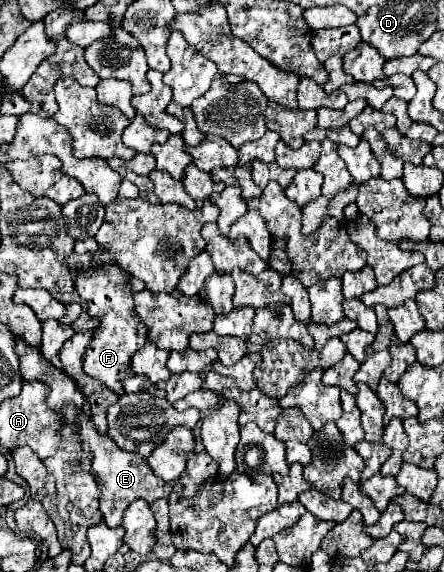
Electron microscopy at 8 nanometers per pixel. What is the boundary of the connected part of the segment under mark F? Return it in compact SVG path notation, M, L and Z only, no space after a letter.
M102 249L94 253L94 259L100 267L94 269L90 275L78 275L76 279L76 291L88 303L88 313L100 319L100 327L94 333L90 347L86 349L84 373L92 379L98 379L118 397L122 397L126 393L122 381L132 375L130 357L146 343L146 327L136 317L132 293L128 289L128 275L118 271L118 265L114 265L114 261L110 261L110 255Z

